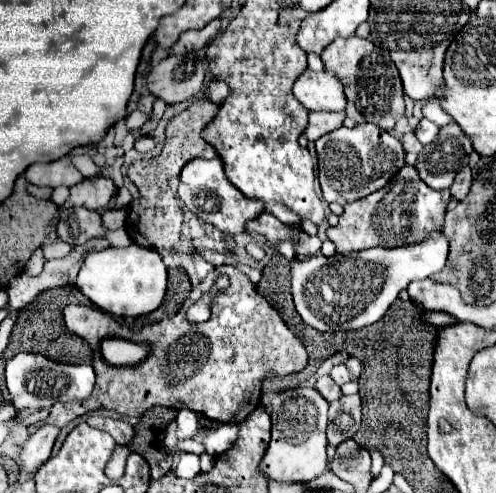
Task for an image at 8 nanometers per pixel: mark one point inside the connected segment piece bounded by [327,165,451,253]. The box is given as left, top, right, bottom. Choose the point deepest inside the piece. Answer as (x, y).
(404, 211)

